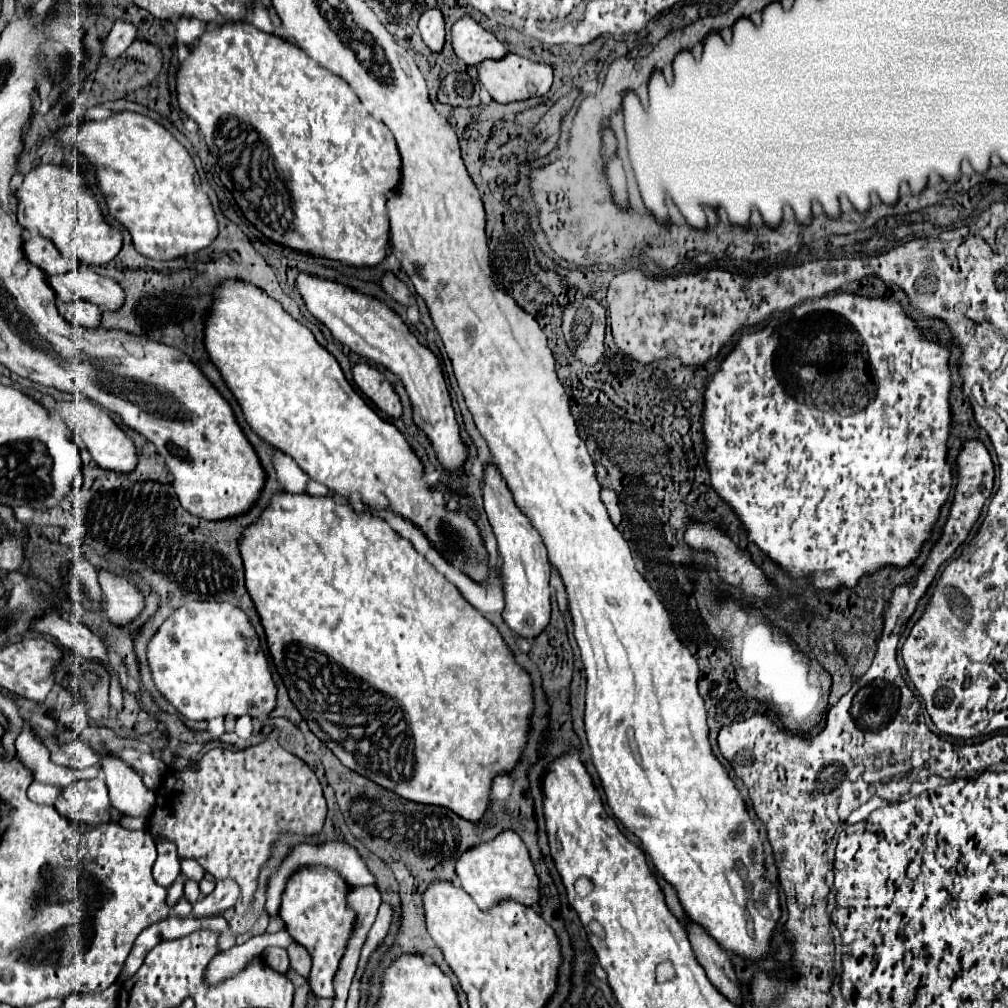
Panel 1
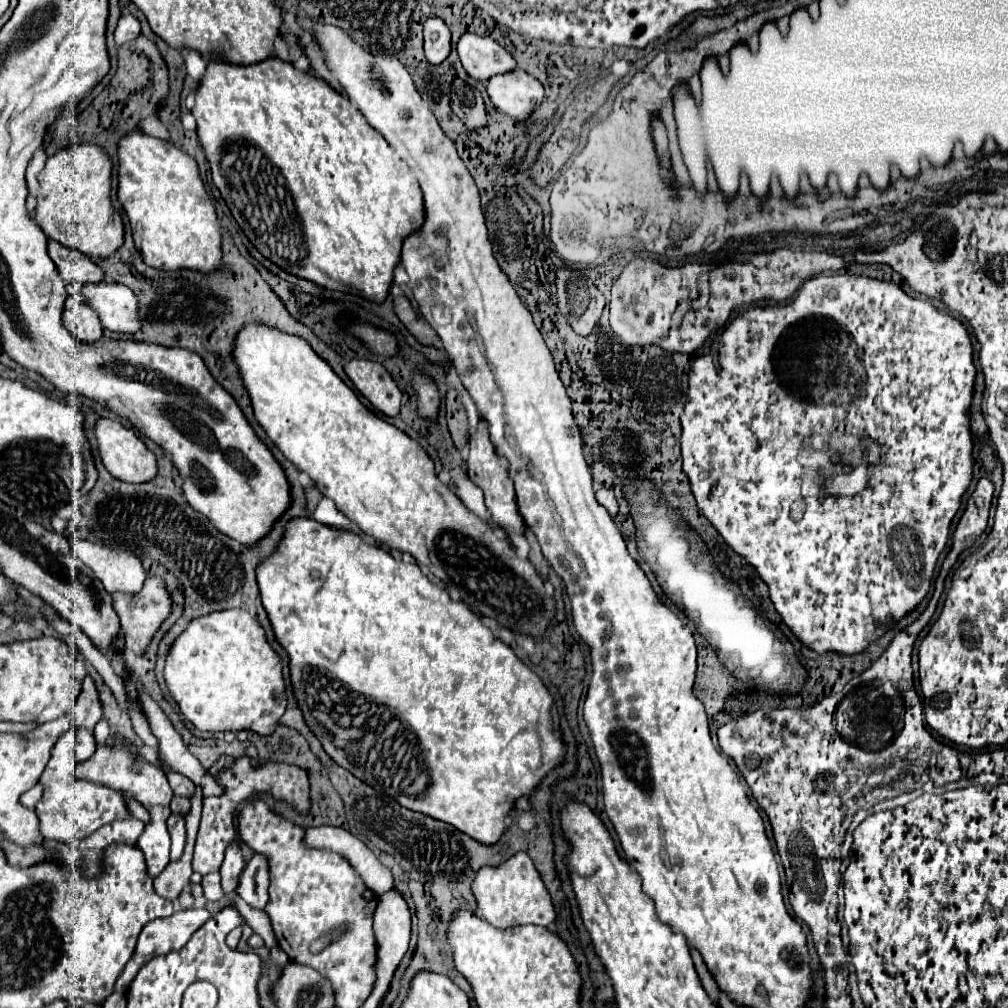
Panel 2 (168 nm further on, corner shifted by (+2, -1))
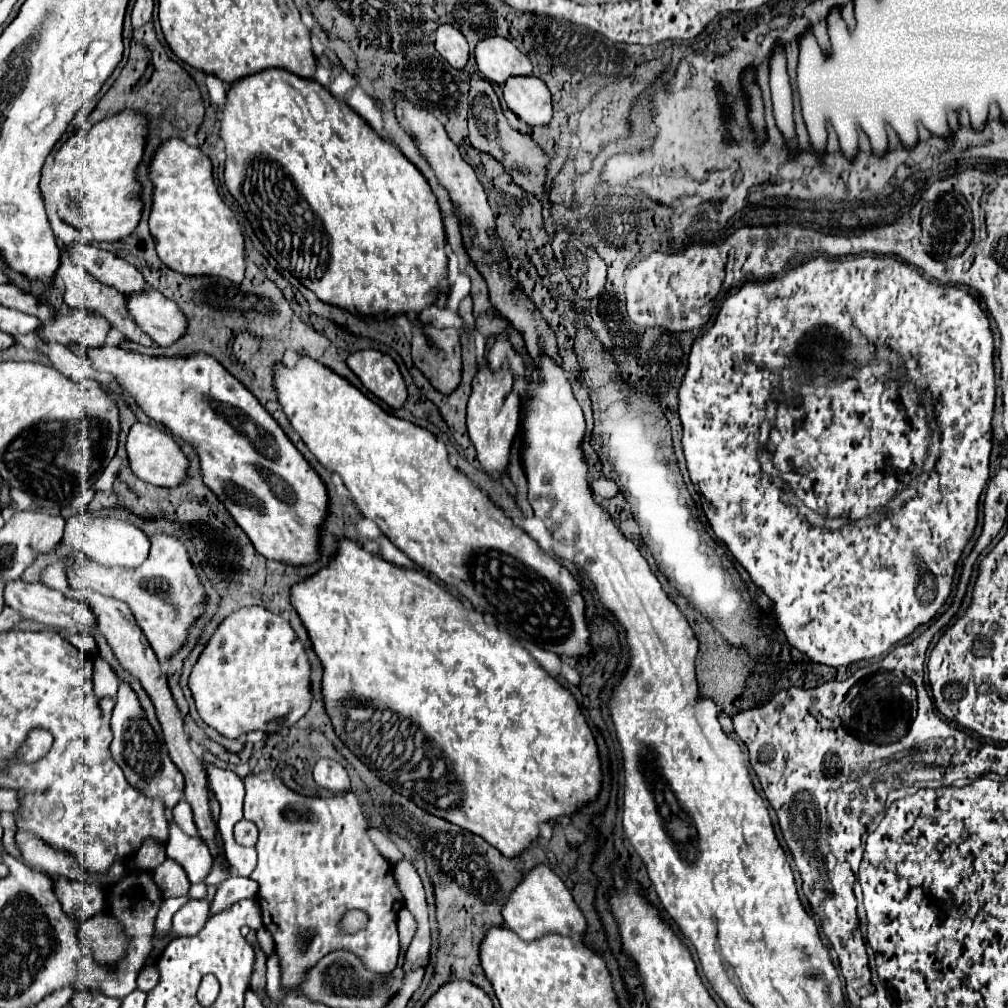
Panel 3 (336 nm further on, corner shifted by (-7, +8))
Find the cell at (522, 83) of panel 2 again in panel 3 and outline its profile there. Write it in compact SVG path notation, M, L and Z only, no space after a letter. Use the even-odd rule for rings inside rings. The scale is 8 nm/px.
M539 77L509 79L503 87L507 107L527 125L543 127L553 119L551 93Z

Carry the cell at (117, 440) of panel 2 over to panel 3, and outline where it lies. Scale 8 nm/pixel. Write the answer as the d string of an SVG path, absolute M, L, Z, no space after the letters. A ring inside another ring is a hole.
M135 423L129 431L129 437L127 437L127 455L129 455L129 463L131 463L133 473L151 485L177 487L177 485L185 483L185 479L187 479L189 459L181 451L181 447L173 439L173 435L163 429L157 429L157 427L145 425L145 423Z

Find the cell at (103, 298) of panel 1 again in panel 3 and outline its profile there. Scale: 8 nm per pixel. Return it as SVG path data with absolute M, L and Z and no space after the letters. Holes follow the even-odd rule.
M149 289L137 299L127 297L127 309L137 325L161 347L173 345L185 335L187 319L171 299Z

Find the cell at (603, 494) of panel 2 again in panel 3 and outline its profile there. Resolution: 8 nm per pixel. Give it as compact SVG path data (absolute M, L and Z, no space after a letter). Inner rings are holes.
M605 477L593 479L591 481L591 489L593 489L593 495L601 497L601 499L611 499L611 497L615 497L619 493L619 487L615 485L615 481L605 479Z

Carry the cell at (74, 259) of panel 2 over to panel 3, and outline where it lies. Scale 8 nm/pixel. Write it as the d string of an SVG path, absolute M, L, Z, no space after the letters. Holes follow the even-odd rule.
M69 243L63 247L69 251L73 263L85 267L85 271L89 271L97 281L121 291L123 295L137 295L147 289L145 277L115 253L91 245L87 247L83 243Z

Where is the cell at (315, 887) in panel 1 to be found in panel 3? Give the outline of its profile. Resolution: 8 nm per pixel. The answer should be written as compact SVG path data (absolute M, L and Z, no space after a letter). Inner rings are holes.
M269 771L249 773L247 777L243 777L243 785L245 785L243 817L245 819L251 819L257 825L257 829L259 829L259 839L255 843L255 849L257 849L257 867L255 867L255 871L249 877L259 885L257 901L259 901L259 907L261 907L261 913L263 913L263 925L273 935L273 941L275 941L275 951L277 951L279 965L281 965L281 987L283 987L283 991L291 991L293 987L299 987L303 983L303 979L305 979L305 971L311 969L311 967L315 967L315 963L321 957L325 957L327 953L331 953L335 949L349 949L349 951L353 951L357 957L361 957L361 961L365 963L365 967L369 971L373 971L373 973L389 973L389 971L393 971L393 965L397 963L397 951L399 951L399 937L397 937L395 923L397 923L397 913L403 907L403 893L397 887L397 881L393 877L393 865L377 851L375 843L367 835L367 831L371 829L371 825L369 825L369 821L367 821L367 817L365 817L365 813L363 813L363 809L359 805L357 795L355 793L345 793L345 795L335 795L335 797L305 797L301 793L289 791L289 787L275 773L269 773ZM349 909L361 909L361 911L367 913L367 925L365 925L365 929L361 929L357 933L345 933L345 931L341 931L339 923L341 923L343 915ZM307 929L313 929L315 935L311 939L311 945L305 947L305 951L301 951L299 945L297 945L297 933L299 931L307 931Z

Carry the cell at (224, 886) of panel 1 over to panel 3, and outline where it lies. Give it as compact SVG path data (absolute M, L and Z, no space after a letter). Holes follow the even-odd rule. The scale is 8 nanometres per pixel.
M241 819L235 823L235 841L243 847L253 847L257 841L257 827L253 821Z

